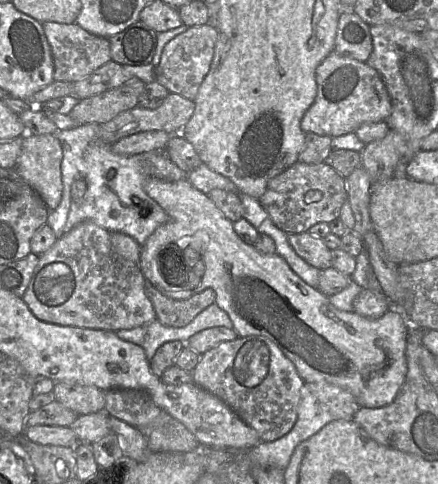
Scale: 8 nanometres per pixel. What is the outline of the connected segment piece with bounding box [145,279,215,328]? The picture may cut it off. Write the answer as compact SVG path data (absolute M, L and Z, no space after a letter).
M145 279L145 294L151 301L156 319L163 325L182 328L201 311L215 303L215 292L206 288L188 299L178 300L165 295L158 287Z

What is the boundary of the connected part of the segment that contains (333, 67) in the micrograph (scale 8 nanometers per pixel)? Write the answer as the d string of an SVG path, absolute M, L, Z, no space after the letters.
M329 54L317 67L317 96L301 120L305 133L337 137L364 124L386 121L392 113L392 102L381 75L366 62Z

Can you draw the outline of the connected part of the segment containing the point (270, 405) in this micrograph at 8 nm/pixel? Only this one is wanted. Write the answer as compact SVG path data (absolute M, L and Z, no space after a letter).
M262 336L238 337L225 341L200 355L193 369L192 382L227 404L247 425L253 428L260 440L269 442L287 434L294 426L304 380L293 363L269 339Z

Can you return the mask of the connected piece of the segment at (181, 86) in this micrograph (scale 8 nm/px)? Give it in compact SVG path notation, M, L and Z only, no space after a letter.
M211 25L188 27L165 45L160 63L155 67L155 80L170 93L179 94L194 101L210 70L217 39L218 30Z

